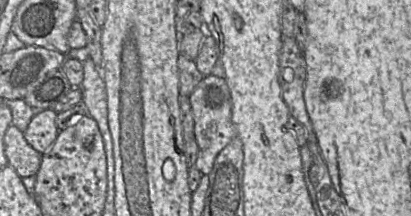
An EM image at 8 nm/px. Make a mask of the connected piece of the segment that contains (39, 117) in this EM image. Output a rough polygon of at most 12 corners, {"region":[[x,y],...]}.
{"region":[[53,110],[34,115],[23,132],[41,154],[58,136]]}

